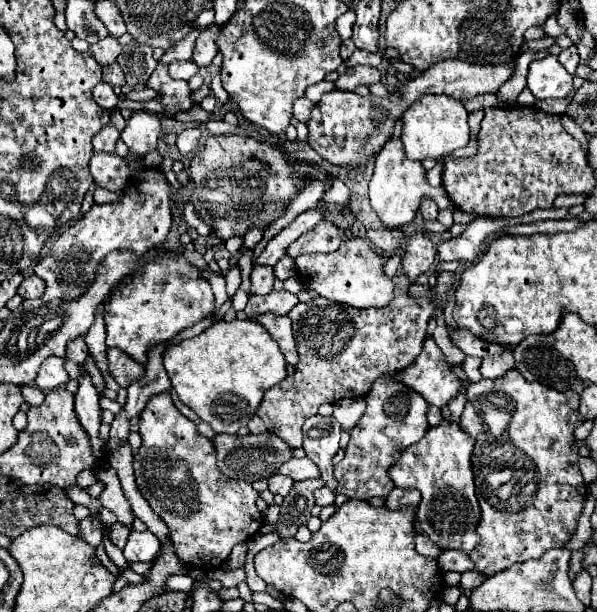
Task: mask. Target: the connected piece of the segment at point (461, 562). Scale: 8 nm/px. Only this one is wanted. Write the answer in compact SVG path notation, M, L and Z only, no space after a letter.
M441 551L437 561L439 561L439 567L441 567L443 573L447 573L447 571L463 573L463 571L473 571L475 569L469 555L461 553L461 551Z

